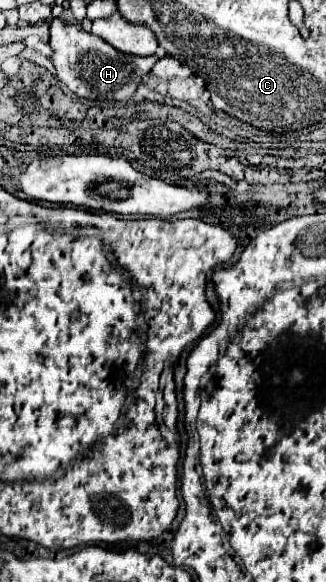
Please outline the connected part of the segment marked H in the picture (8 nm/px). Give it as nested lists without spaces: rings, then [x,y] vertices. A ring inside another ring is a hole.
[[[55,18],[51,20],[51,40],[53,48],[53,64],[57,70],[57,78],[79,98],[95,100],[95,102],[127,102],[133,98],[137,86],[141,84],[141,76],[153,68],[153,64],[159,60],[157,56],[139,58],[131,54],[123,54],[115,50],[111,44],[103,42],[103,38],[85,32],[81,28],[75,28],[71,24],[65,24],[63,20]]]

